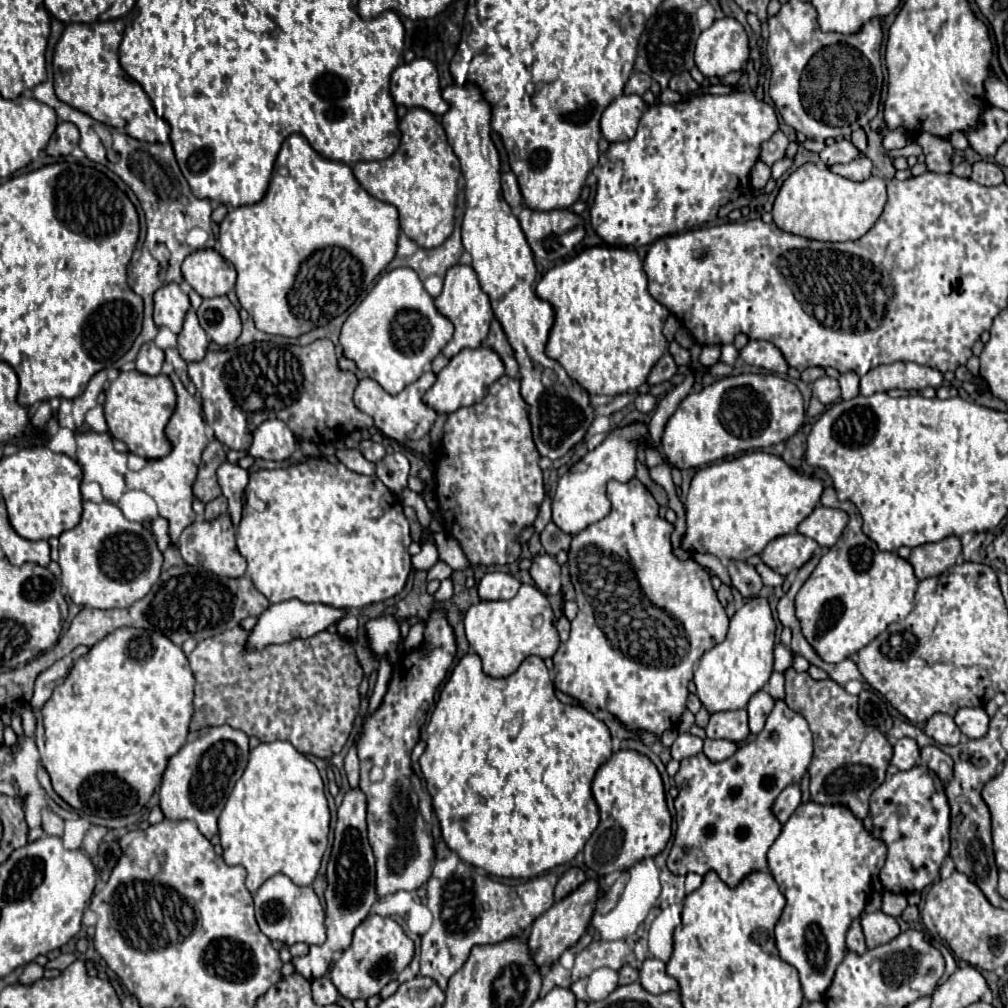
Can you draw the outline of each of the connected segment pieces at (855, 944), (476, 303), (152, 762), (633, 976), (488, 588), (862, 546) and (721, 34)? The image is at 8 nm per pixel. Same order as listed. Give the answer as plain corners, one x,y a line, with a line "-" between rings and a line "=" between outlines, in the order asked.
859,918
853,920
849,932
847,932
847,950
849,952
855,952
855,954
865,954
867,952
867,946
865,946
865,938
863,938
863,932
861,932
861,926
859,926
=
457,264
457,266
449,268
449,272
445,274
443,292
435,298
435,306
455,326
455,334
453,334
451,342
443,348
443,356
453,358
463,348
479,348
483,344
483,340
487,338
487,332
489,332
489,324
493,320
493,312
491,312
489,296
481,290
477,274
473,272
471,266
=
119,628
119,630
111,632
107,638
103,638
101,642
97,642
95,646
91,646
91,650
73,664
67,680
53,690
53,696
39,710
39,724
37,724
35,742
37,742
39,754
41,754
41,762
51,776
53,790
69,806
73,806
75,810
81,810
83,814
95,814
95,816
101,816
101,818
137,814
147,804
147,800
151,798
155,788
161,784
161,776
167,768
169,758
173,754
177,754
177,750
187,740
189,722
191,722
191,716
193,716
193,684
195,684
195,678
191,674
191,668
189,668
189,662
187,662
187,656
183,654
183,650
179,646
175,646
169,638
165,638
157,632
149,632
149,630
143,630
143,628
=
625,964
621,970
619,970
619,986
625,986
625,984
633,984
639,980
639,972
635,968
631,968
629,964
=
487,572
479,582
481,600
511,600
521,588
521,582
503,572
=
841,502
841,508
849,514
849,524
843,530
841,538
829,552
821,558
809,580
801,586
795,596
795,616
801,624
801,632
821,660
837,664
851,658
863,646
873,642
885,628
893,622
901,622
913,608
913,594
917,590
917,578
907,560
899,558
893,552
881,552
873,540
861,532
861,516
853,502
=
721,18
715,20
711,28
703,30
701,36
697,38
697,48
695,48
695,64
703,72
703,76
725,76
729,72
741,70
743,64
749,58
749,42
743,26
735,18

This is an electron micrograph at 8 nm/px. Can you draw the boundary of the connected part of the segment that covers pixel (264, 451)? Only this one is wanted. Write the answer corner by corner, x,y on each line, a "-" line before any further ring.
273,418
265,420
253,434
253,444
249,448
249,454
253,458
263,460
275,460
281,462
289,458
297,450
295,438
285,422

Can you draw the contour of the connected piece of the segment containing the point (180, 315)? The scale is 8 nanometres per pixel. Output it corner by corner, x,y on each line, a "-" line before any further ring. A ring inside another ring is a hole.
165,284
155,292
155,326
167,326
173,334
179,334
183,328
185,314
189,312
189,298
183,294
179,284

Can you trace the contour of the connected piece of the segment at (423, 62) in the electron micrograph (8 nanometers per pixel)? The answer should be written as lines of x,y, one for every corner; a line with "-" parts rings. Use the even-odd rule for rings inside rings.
427,58
401,64
391,76
391,96
395,104
407,108
423,108
433,116
447,112
445,100
439,88
439,76
435,66

